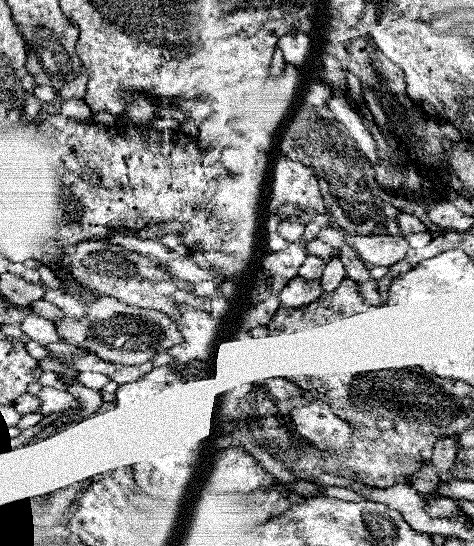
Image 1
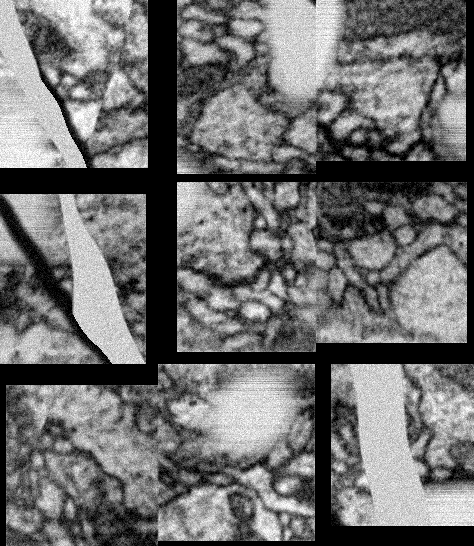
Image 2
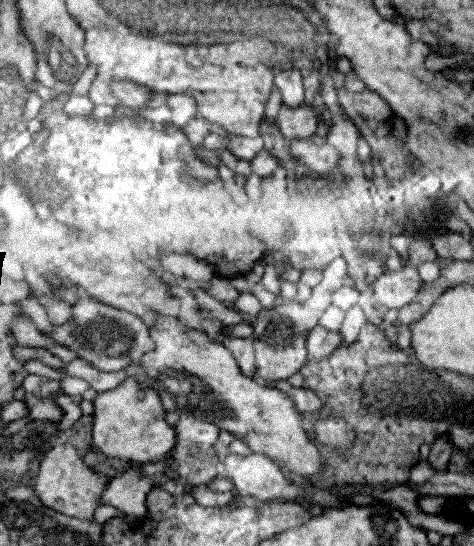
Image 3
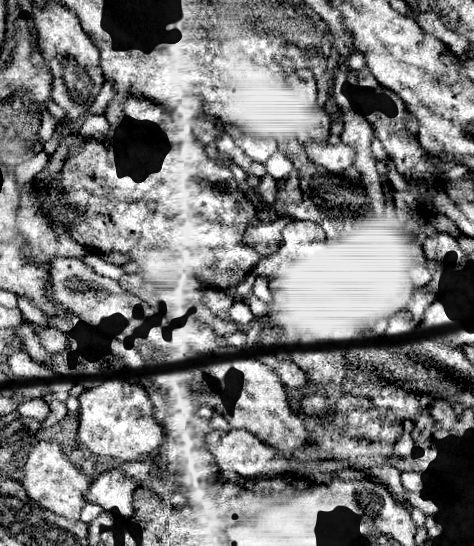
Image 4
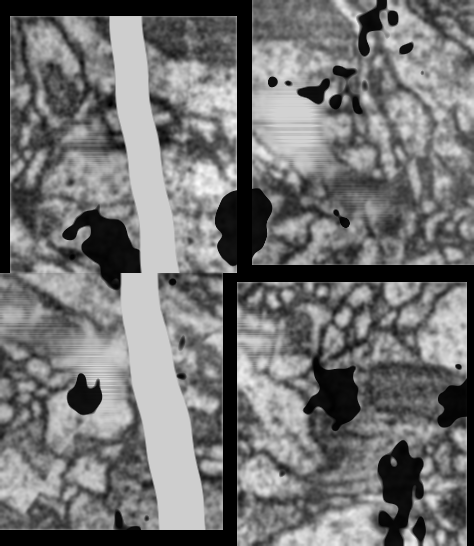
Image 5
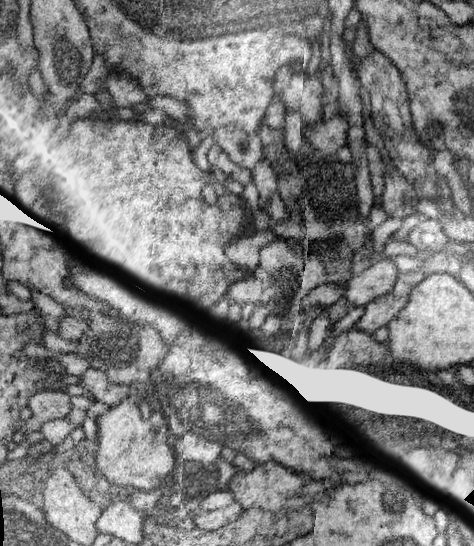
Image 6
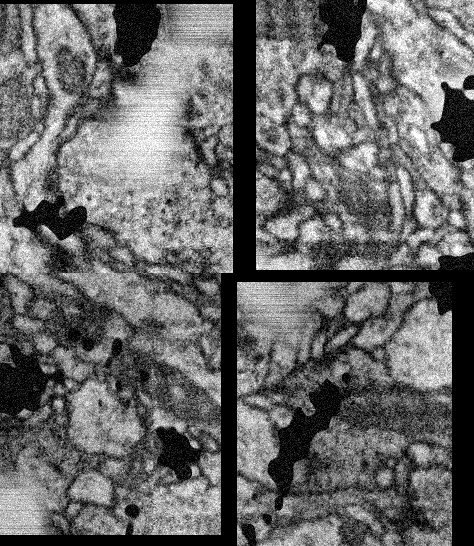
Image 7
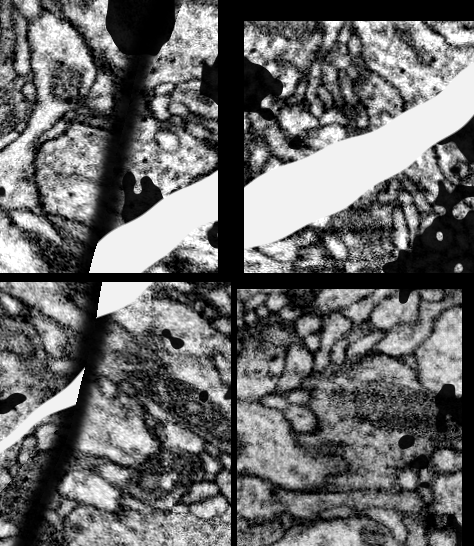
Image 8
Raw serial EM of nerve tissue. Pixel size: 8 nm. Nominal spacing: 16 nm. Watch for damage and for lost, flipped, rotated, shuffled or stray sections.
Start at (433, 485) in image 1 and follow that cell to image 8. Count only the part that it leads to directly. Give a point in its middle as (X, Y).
(408, 479)

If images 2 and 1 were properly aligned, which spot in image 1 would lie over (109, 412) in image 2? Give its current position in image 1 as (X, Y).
(351, 6)

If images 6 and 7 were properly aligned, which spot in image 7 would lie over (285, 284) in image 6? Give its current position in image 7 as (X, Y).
(324, 257)

